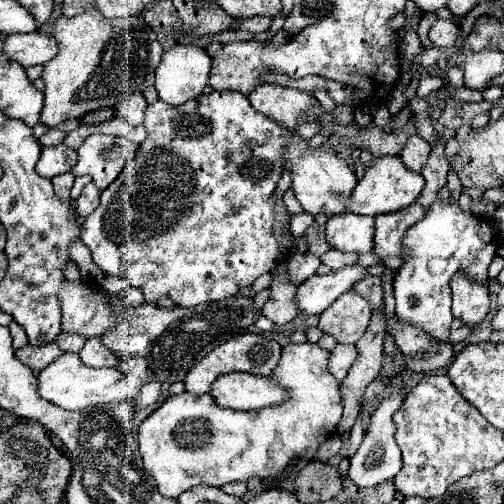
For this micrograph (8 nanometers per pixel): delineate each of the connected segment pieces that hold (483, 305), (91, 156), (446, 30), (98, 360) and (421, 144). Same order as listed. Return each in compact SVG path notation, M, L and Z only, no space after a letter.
M464 276L452 278L452 314L462 320L464 326L478 326L490 312L490 296L484 284L468 282Z
M92 134L76 150L78 162L70 170L74 176L90 174L100 190L106 190L136 154L138 144L120 136Z
M436 20L436 24L428 32L428 38L434 46L454 48L458 32L460 32L460 28L456 24L452 24L452 20Z
M90 336L86 338L84 348L80 350L80 358L84 364L94 366L94 368L102 368L102 366L118 366L116 356L102 344L100 336Z
M414 134L414 136L408 138L406 146L402 148L400 158L402 158L402 162L404 162L410 170L420 172L420 168L422 168L422 166L426 164L426 160L428 160L428 154L430 154L430 144L428 144L424 138L420 138L418 134Z

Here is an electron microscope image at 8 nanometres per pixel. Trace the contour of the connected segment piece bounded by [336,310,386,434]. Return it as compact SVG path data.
M376 310L370 318L370 324L364 332L364 336L356 342L358 358L352 364L348 376L340 382L340 394L342 394L342 404L344 404L344 414L340 424L336 426L336 434L350 432L360 408L362 408L362 398L366 386L378 376L380 366L382 366L382 340L384 340L384 320L380 312Z

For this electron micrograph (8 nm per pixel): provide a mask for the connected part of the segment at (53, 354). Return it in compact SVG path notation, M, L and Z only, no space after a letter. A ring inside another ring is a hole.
M52 342L52 344L46 344L46 346L26 346L22 350L16 350L16 356L26 364L30 366L32 370L42 370L46 366L50 366L54 360L58 360L64 352L60 352L58 344Z

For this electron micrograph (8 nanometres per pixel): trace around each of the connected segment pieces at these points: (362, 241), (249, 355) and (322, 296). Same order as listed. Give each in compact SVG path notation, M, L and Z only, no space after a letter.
M358 214L332 216L326 222L326 242L340 252L370 252L374 240L374 218Z
M242 334L236 336L224 344L220 344L218 348L214 348L202 362L198 362L184 378L184 386L188 394L208 394L212 384L230 372L248 372L254 376L270 376L272 370L276 368L278 360L280 360L280 344L264 334Z
M348 264L340 270L334 270L326 276L312 276L298 286L296 302L300 314L320 314L324 312L338 296L352 290L358 280L370 276L370 270L362 264Z

